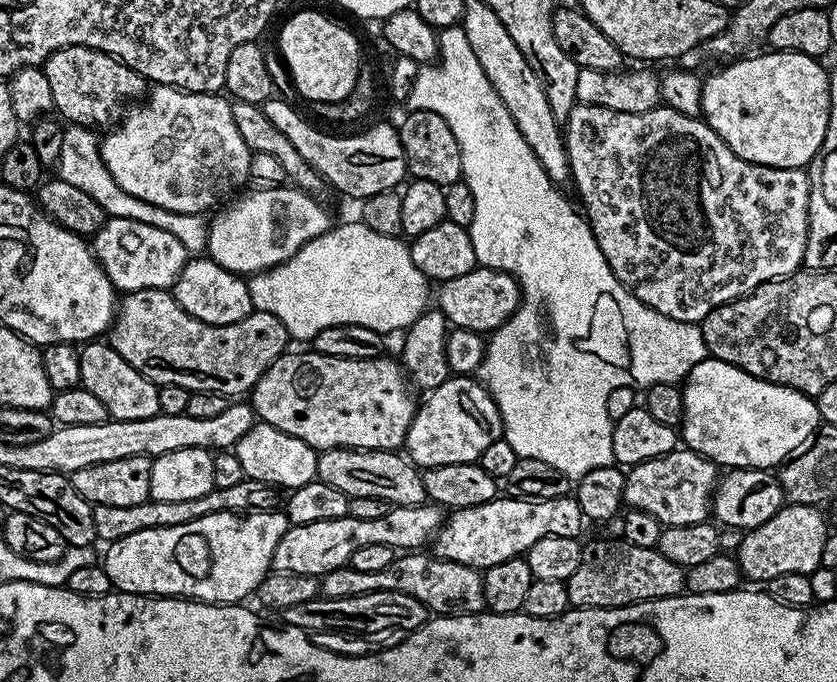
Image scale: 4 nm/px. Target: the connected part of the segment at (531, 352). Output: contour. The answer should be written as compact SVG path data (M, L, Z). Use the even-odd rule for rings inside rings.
M463 27L439 29L438 39L440 55L435 62L421 67L408 95L407 107L414 112L433 112L446 118L446 126L450 126L450 130L454 130L454 138L458 138L458 146L462 154L462 166L464 167L462 179L464 183L470 186L470 194L474 194L474 206L476 207L474 222L467 230L474 242L477 265L485 268L497 268L511 274L520 283L523 307L525 309L527 307L540 308L540 324L516 324L517 322L512 322L506 328L508 336L492 334L486 340L486 351L484 360L480 364L478 379L484 385L484 389L492 395L498 406L500 417L504 423L502 439L510 442L510 446L514 446L514 454L519 459L538 458L549 466L554 466L554 470L562 470L562 474L566 474L569 478L585 476L590 474L590 470L598 470L602 466L613 466L612 425L614 422L606 410L606 398L610 398L610 390L650 384L674 384L683 381L689 370L698 362L706 359L702 330L699 324L678 322L674 318L666 318L666 314L658 314L650 306L642 303L625 284L618 282L614 270L606 262L606 258L594 238L591 224L578 211L577 205L575 203L572 205L560 193L563 191L553 184L552 179L546 174L546 170L542 170L542 162L538 162L538 158L534 158L534 150L530 150L530 146L526 146L526 138L522 138L518 126L514 126L514 118L510 118L510 110L506 110L502 98L498 98L494 86L490 86L490 78L486 78L486 70L482 70L482 66L478 66L478 58L474 58L474 50L470 50L470 42L466 42Z

